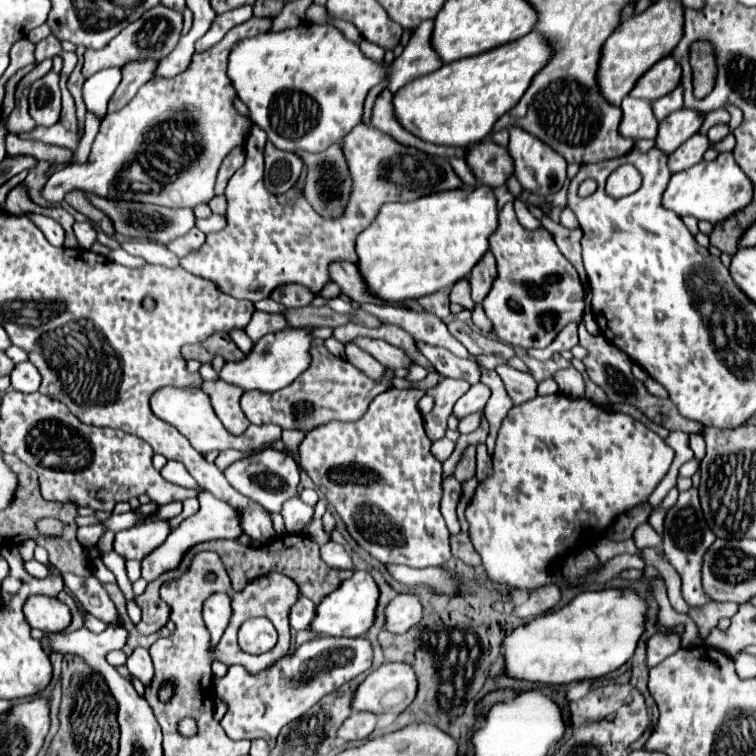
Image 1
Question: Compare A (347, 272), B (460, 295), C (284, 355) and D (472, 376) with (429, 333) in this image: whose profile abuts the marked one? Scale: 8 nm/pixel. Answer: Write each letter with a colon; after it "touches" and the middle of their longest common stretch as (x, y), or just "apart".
A: touches (375, 303)
B: apart
C: apart
D: touches (444, 348)

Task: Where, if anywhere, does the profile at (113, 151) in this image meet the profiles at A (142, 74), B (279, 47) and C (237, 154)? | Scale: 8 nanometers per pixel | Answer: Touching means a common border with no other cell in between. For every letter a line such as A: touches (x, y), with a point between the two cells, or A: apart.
A: touches (131, 98)
B: touches (228, 59)
C: touches (220, 165)

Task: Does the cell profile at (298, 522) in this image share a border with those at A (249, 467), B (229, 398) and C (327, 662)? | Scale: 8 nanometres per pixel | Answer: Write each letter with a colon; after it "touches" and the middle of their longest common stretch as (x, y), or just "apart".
A: touches (286, 501)
B: apart
C: apart

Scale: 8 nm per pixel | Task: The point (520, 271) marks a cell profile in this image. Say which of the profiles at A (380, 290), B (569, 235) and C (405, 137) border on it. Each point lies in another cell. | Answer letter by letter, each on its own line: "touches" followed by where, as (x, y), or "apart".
A: touches (493, 232)
B: touches (563, 254)
C: apart

